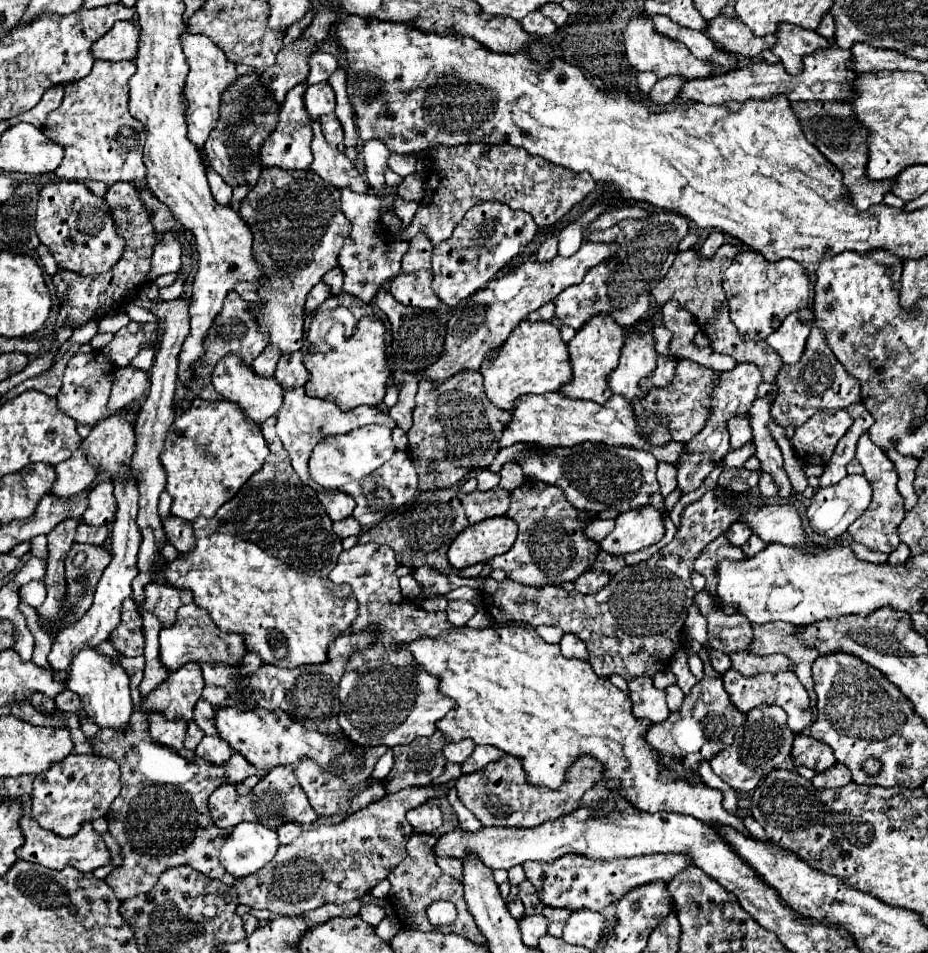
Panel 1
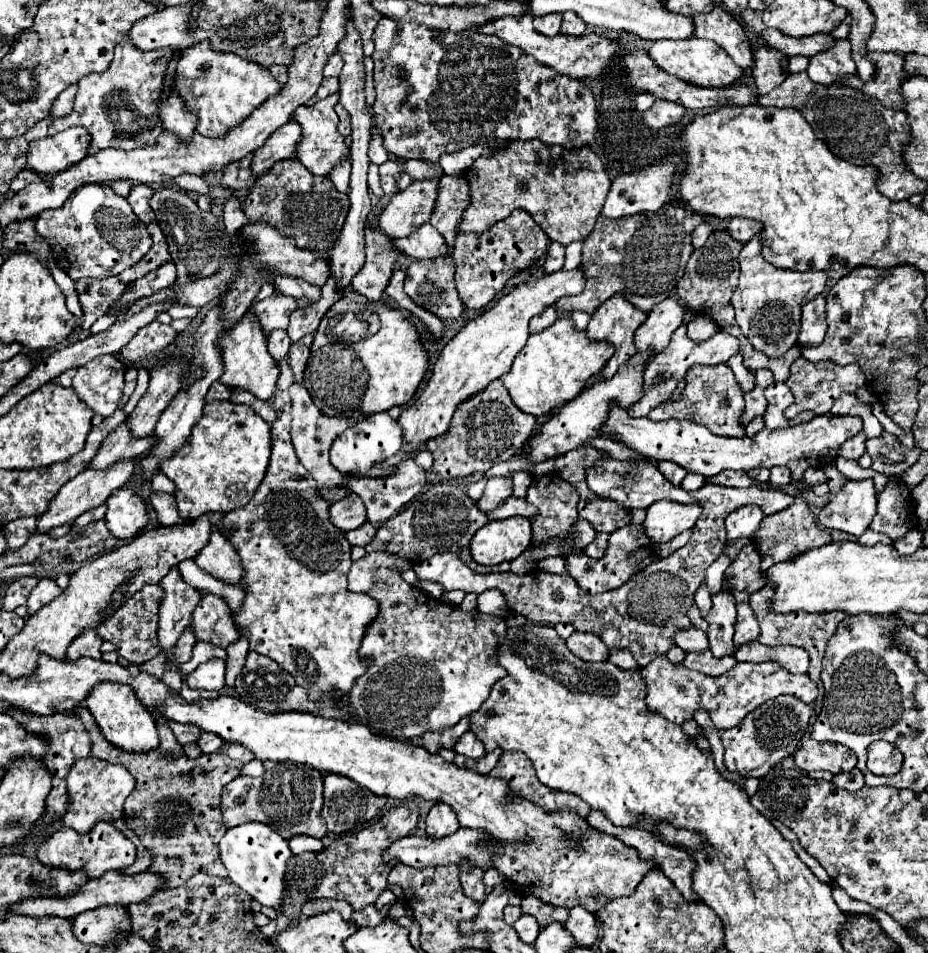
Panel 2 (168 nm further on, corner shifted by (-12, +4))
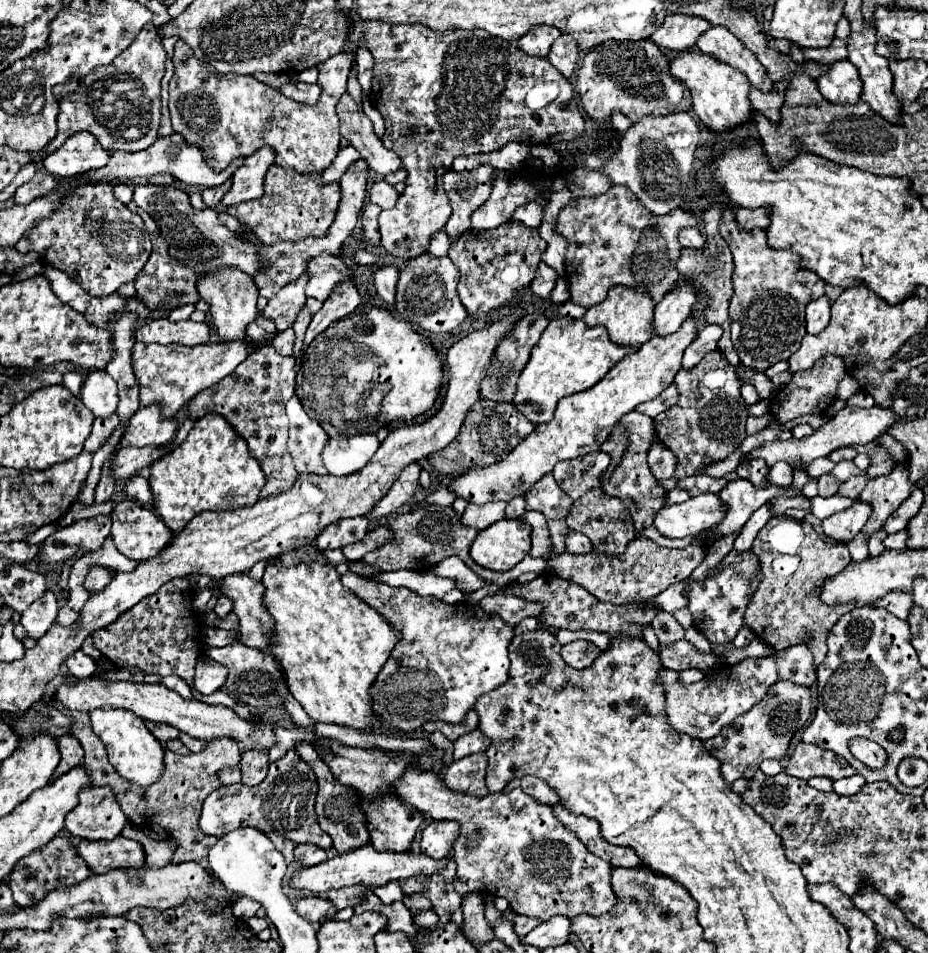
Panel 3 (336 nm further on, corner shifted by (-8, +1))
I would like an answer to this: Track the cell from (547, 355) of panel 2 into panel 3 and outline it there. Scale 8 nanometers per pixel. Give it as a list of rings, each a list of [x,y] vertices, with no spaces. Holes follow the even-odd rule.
[[[565,318],[553,320],[545,328],[537,346],[533,346],[531,358],[517,378],[513,404],[529,422],[533,424],[549,422],[561,398],[595,386],[617,362],[621,362],[631,352],[633,352],[631,346],[621,348],[613,344],[603,326],[587,328],[583,320],[577,322],[569,322]]]

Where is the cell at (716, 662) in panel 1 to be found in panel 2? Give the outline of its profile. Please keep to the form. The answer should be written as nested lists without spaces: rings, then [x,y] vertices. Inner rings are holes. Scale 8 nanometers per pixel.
[[[705,651],[701,655],[697,653],[687,653],[683,665],[689,667],[689,669],[695,669],[695,671],[701,671],[701,673],[707,673],[707,675],[723,675],[729,667],[733,667],[735,657],[713,657],[711,651]]]

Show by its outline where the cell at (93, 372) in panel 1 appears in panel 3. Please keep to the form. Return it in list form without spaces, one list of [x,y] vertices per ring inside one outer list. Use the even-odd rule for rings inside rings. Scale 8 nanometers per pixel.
[[[93,370],[85,376],[79,398],[95,416],[111,416],[119,402],[117,382],[105,370]]]

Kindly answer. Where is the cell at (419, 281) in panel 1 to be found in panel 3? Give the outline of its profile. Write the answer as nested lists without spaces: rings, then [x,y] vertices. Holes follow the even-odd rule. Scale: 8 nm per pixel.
[[[421,254],[413,260],[407,260],[399,270],[395,308],[407,322],[413,322],[423,330],[437,332],[437,334],[451,332],[467,316],[465,306],[461,304],[455,290],[457,282],[459,282],[459,270],[453,266],[453,262],[447,256],[435,258],[429,254]]]

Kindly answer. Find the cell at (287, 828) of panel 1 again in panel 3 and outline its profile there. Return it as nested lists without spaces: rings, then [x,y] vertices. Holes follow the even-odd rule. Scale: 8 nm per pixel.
[[[297,844],[295,846],[295,862],[299,862],[303,868],[315,866],[319,862],[327,860],[327,852],[313,844]]]

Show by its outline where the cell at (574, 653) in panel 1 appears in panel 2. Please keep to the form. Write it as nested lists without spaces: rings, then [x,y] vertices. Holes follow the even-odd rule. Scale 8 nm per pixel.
[[[575,631],[567,641],[569,651],[583,659],[583,661],[607,661],[609,659],[609,649],[603,643],[601,637],[593,635],[593,633],[579,633]]]

